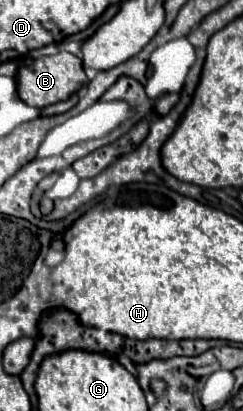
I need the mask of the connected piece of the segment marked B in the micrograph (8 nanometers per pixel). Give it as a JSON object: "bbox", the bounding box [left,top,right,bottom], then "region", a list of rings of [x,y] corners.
{"bbox":[17,52,87,108],"region":[[[57,52],[53,56],[41,56],[31,66],[19,66],[17,70],[17,92],[19,98],[35,108],[45,108],[49,104],[67,100],[73,92],[83,88],[87,82],[87,76],[81,66],[81,58],[69,52]]]}

